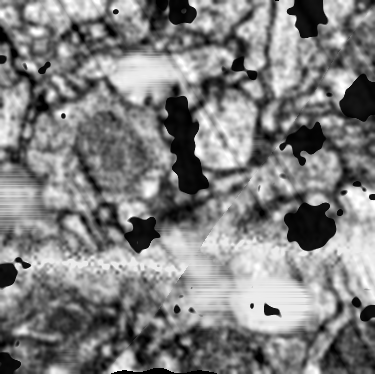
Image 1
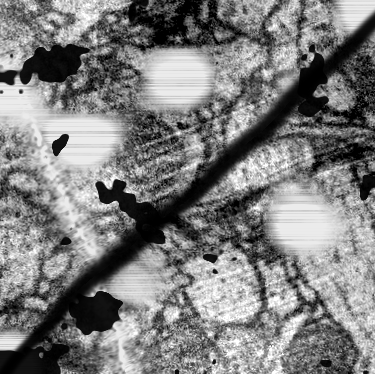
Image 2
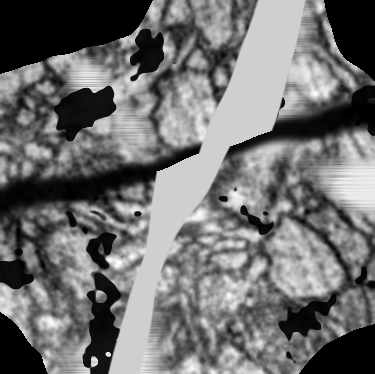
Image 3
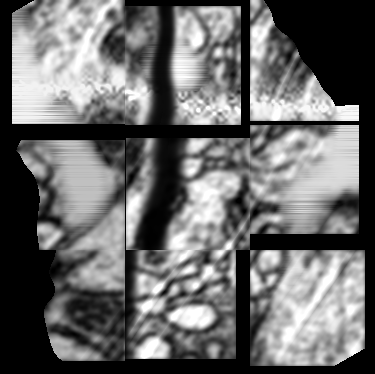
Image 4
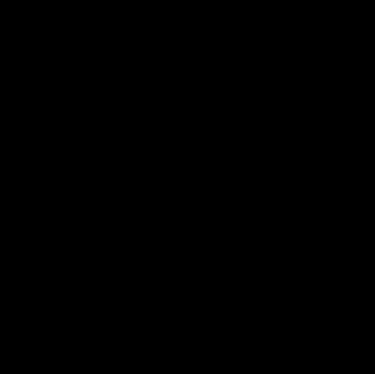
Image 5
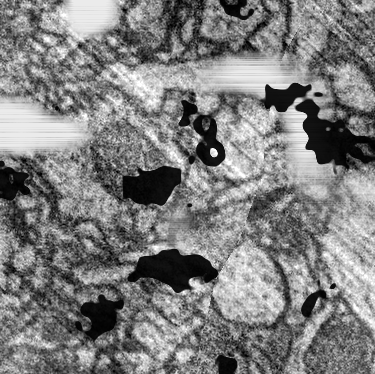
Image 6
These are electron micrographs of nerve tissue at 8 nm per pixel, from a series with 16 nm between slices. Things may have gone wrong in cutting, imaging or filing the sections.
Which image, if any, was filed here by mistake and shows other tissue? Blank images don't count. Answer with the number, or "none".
4

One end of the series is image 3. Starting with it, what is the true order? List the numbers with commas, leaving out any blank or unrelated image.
3, 1, 6, 2

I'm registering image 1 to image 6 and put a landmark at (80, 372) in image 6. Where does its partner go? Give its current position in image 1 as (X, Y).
(81, 364)

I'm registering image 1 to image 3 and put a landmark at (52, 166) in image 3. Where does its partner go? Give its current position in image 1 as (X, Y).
(74, 107)

